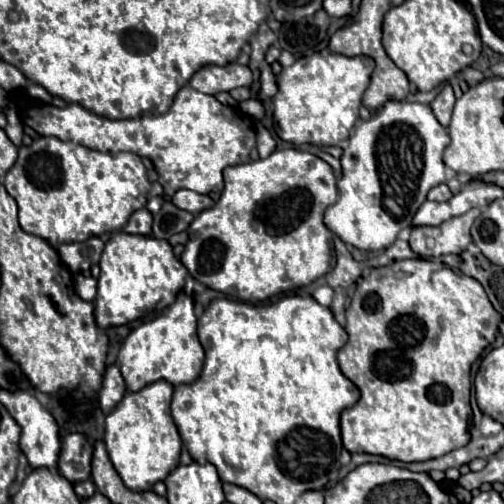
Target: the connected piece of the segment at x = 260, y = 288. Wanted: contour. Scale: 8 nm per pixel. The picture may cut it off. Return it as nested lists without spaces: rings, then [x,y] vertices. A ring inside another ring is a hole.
[[[285,148],[271,156],[223,170],[225,188],[219,202],[203,210],[191,222],[189,240],[181,254],[189,274],[211,290],[235,296],[243,302],[263,302],[271,296],[307,286],[327,274],[333,264],[333,234],[323,226],[323,210],[337,198],[337,180],[327,162],[309,152]]]

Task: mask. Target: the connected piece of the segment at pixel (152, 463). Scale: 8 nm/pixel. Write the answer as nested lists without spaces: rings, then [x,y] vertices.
[[[163,380],[153,382],[139,392],[127,392],[125,398],[119,402],[119,406],[111,414],[107,414],[107,418],[105,418],[105,448],[107,448],[107,454],[109,454],[117,474],[121,476],[123,484],[133,492],[151,490],[155,486],[155,482],[165,480],[179,466],[181,438],[179,438],[177,426],[175,426],[175,422],[171,418],[171,410],[169,410],[171,394],[173,394],[171,384],[167,384]]]

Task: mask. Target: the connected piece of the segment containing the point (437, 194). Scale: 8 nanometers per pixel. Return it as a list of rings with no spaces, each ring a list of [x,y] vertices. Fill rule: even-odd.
[[[439,184],[435,186],[429,194],[427,194],[427,200],[437,200],[437,202],[443,202],[443,200],[449,200],[453,194],[451,190],[447,188],[447,184]]]

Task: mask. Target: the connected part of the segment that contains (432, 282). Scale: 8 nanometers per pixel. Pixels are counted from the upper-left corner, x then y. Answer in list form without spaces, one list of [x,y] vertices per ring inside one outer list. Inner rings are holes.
[[[423,258],[399,260],[357,282],[345,316],[349,340],[337,352],[337,362],[341,372],[361,390],[361,398],[341,414],[343,446],[349,452],[385,456],[397,462],[423,462],[463,448],[471,438],[469,428],[473,424],[469,406],[471,366],[495,340],[501,322],[483,286],[445,264]]]

